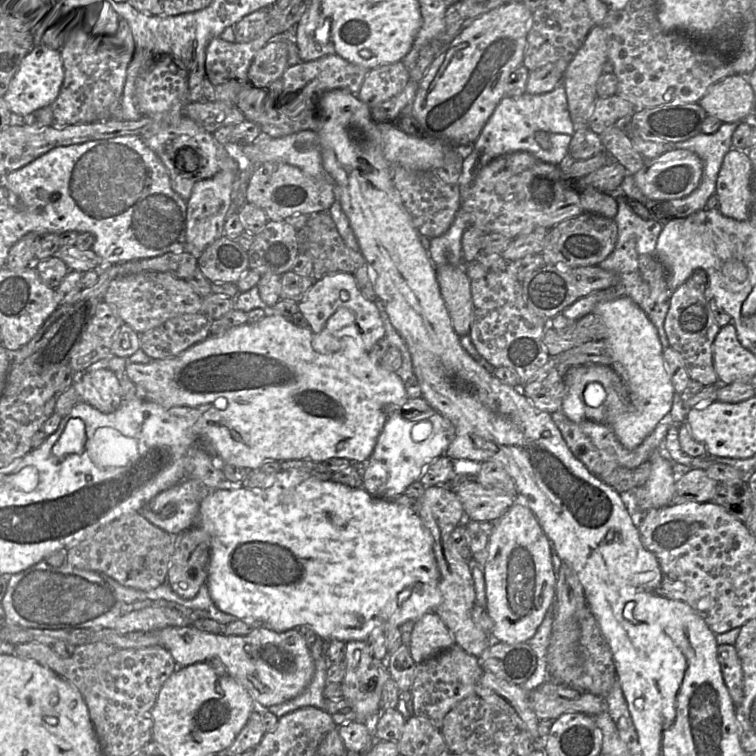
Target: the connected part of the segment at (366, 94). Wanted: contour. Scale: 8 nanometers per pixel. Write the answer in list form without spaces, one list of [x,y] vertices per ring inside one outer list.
[[[403,60],[368,70],[357,96],[369,107],[399,94],[410,79]]]

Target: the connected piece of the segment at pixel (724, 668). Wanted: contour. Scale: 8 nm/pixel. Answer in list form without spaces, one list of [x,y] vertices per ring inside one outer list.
[[[729,644],[719,645],[717,658],[724,683],[735,707],[737,707],[744,697],[744,677],[741,660],[735,646]]]

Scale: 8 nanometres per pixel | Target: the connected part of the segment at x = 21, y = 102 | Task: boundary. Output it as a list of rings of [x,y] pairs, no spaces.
[[[45,37],[23,59],[18,72],[15,74],[9,90],[4,95],[7,105],[16,119],[23,119],[28,114],[50,106],[58,97],[64,81],[64,53],[46,44]]]

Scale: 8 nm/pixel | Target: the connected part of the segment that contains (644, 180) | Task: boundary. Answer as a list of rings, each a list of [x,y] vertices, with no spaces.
[[[687,149],[669,150],[645,165],[633,175],[640,191],[652,200],[680,199],[690,195],[701,183],[703,162],[698,155]]]

